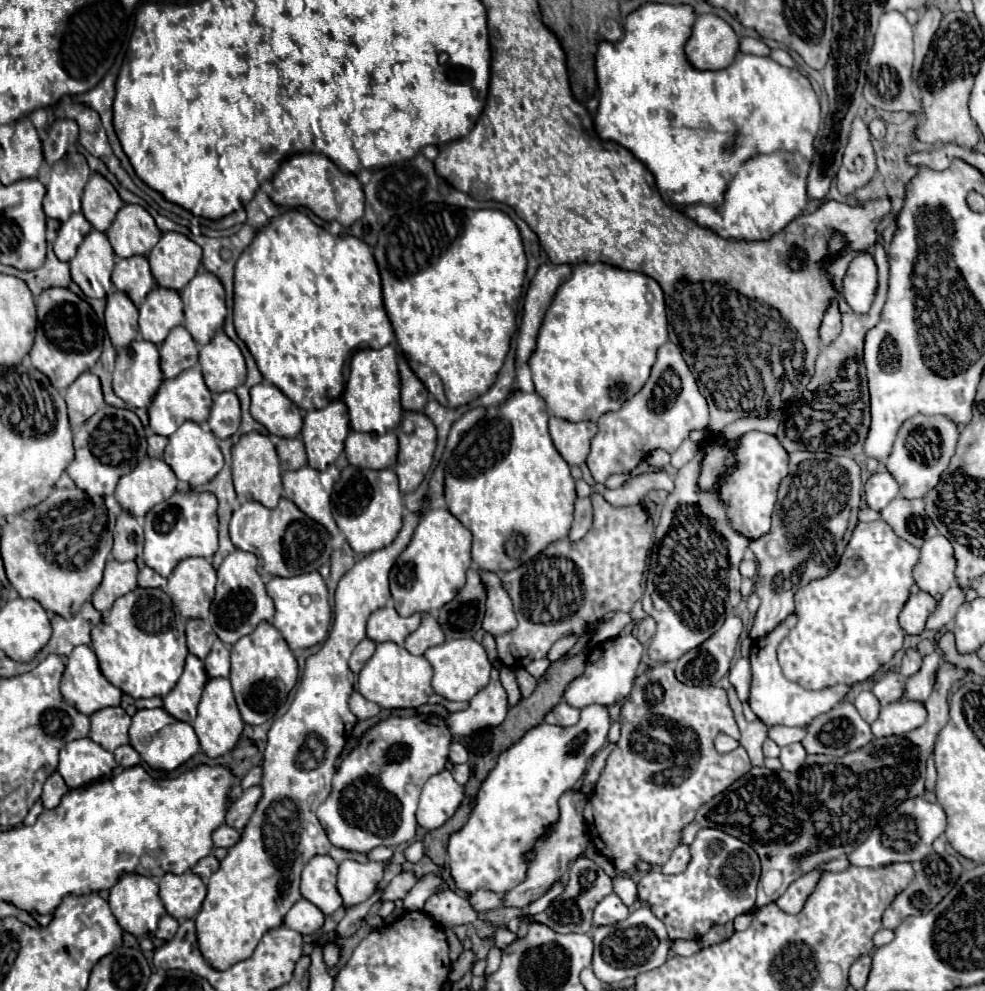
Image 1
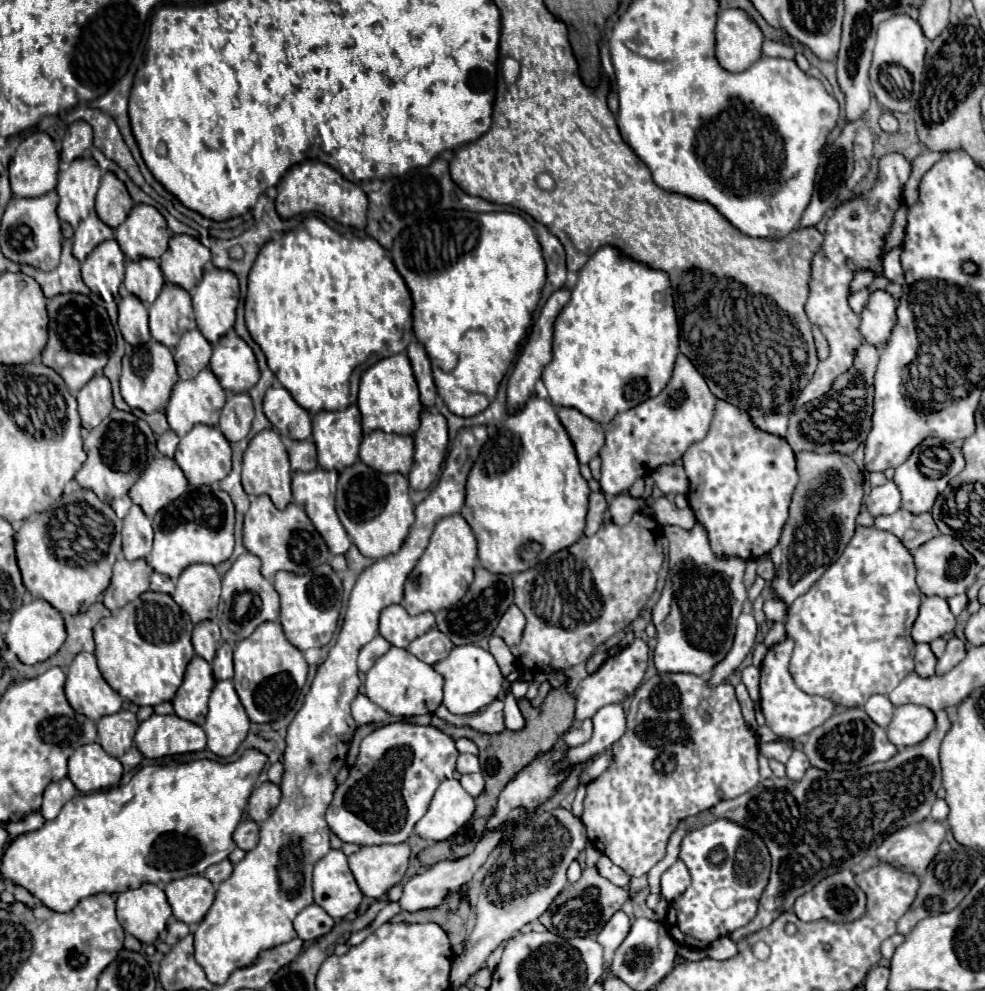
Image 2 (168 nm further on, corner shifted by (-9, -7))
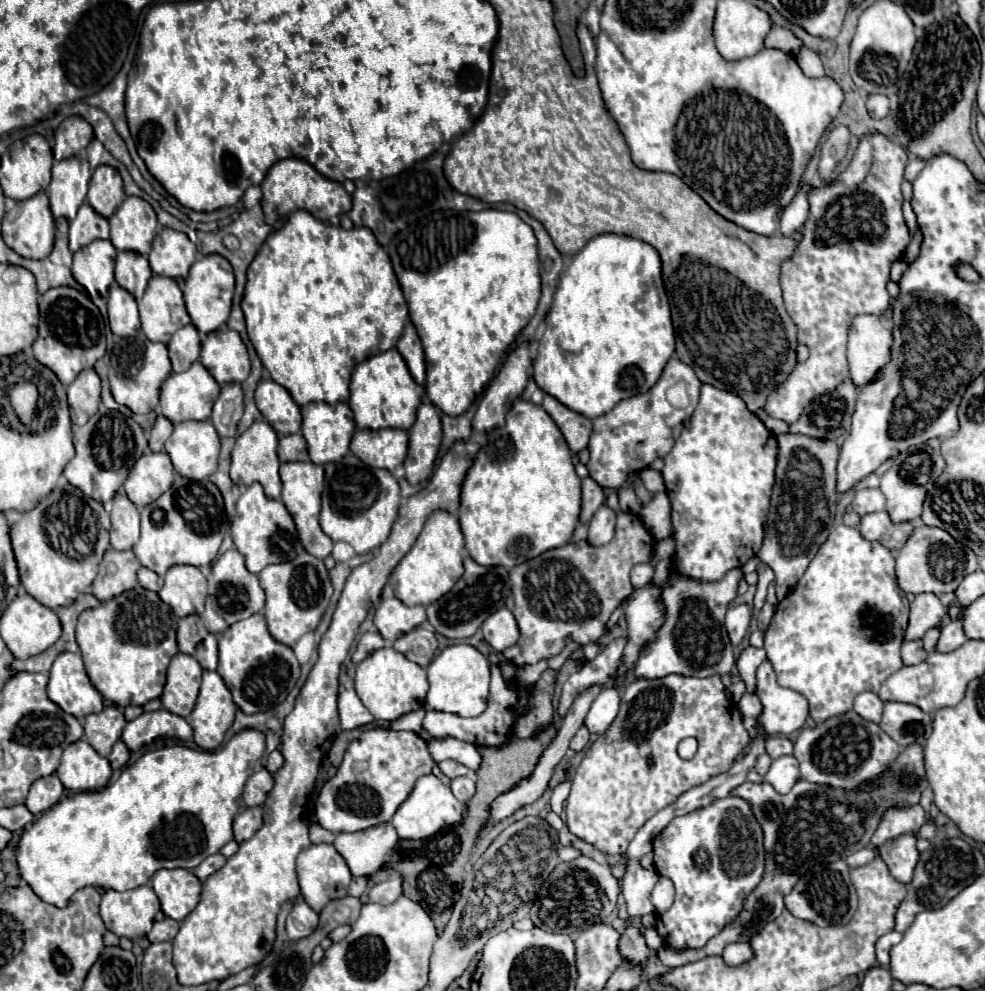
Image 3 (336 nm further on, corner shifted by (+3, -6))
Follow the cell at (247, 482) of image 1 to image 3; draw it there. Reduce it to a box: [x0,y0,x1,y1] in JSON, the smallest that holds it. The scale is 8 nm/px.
[230,421,282,499]

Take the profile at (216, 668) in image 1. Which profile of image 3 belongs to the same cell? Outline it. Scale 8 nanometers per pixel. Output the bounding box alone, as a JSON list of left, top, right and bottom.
[194,635,218,671]

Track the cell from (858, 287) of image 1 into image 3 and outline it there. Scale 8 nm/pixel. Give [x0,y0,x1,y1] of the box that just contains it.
[848,315,892,387]

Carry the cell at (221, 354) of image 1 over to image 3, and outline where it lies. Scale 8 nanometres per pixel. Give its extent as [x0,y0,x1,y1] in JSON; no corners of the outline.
[200,329,250,383]

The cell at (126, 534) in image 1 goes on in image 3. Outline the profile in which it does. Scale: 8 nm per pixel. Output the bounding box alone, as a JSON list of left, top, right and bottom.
[110,495,140,551]

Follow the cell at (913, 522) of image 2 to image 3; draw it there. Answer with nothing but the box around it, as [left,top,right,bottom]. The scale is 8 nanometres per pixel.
[860,511,914,551]

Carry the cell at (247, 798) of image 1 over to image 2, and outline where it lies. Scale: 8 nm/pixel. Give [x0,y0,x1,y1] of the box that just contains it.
[248,782,280,822]

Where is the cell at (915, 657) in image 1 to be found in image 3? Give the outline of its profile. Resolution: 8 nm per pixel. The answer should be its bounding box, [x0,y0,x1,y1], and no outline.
[902,641,928,665]

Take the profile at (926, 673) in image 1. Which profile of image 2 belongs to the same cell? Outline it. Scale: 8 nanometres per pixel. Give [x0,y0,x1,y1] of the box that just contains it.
[936,638,966,674]

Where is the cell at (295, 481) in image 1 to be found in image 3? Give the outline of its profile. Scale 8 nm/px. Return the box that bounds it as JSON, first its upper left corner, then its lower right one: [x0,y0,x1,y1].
[280,461,334,559]

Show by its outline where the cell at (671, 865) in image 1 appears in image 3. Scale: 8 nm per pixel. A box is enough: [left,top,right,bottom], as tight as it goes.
[652,877,674,913]

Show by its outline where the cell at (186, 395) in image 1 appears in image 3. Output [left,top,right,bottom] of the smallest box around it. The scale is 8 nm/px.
[160,361,220,423]

